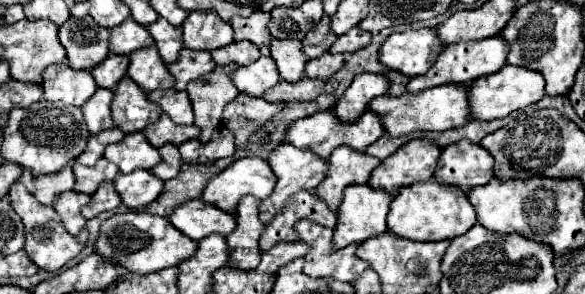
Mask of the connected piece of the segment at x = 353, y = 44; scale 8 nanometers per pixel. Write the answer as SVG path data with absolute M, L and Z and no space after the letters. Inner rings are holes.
M356 26L356 28L352 28L350 32L338 36L338 40L332 44L330 52L332 52L332 54L354 54L356 50L368 46L370 40L372 40L372 34L368 34L368 32L364 32L364 30L360 30L360 28Z

